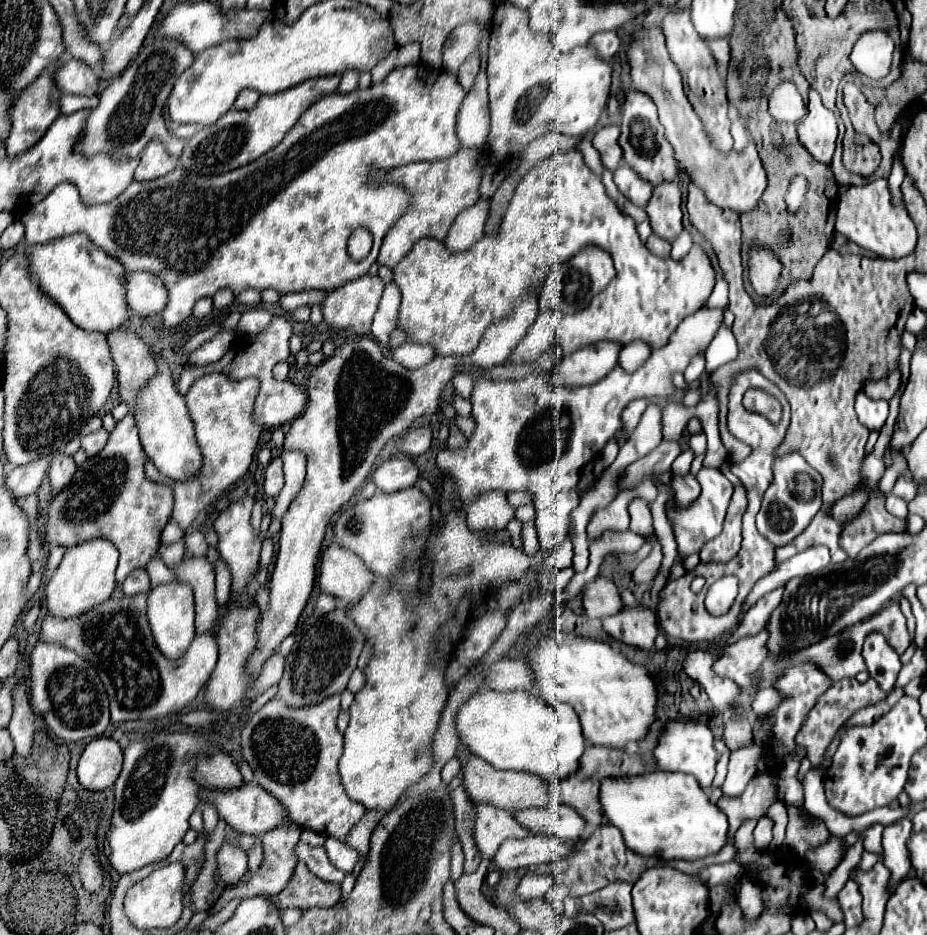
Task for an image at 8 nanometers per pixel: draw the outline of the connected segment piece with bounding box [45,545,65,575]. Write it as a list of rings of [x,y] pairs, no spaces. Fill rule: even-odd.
[[[57,545],[57,547],[51,547],[51,551],[49,551],[49,557],[47,557],[47,563],[45,563],[47,575],[49,575],[49,571],[57,569],[57,565],[61,563],[61,557],[63,557],[63,553],[65,553],[65,547],[61,547],[61,545]]]

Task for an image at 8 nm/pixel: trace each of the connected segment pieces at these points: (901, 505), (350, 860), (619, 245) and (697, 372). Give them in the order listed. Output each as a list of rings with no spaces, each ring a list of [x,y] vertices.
[[[889,495],[887,497],[887,511],[895,517],[901,517],[905,519],[907,517],[907,503],[901,499],[901,497],[895,497],[895,495]]]
[[[327,837],[327,841],[325,841],[323,847],[325,847],[331,863],[333,863],[337,869],[341,869],[341,871],[345,871],[345,873],[353,871],[355,863],[357,863],[357,857],[359,857],[359,853],[357,853],[355,849],[349,849],[343,841],[333,839],[333,837]]]
[[[565,151],[539,161],[519,181],[513,199],[503,213],[497,237],[483,237],[465,253],[449,253],[447,247],[435,239],[417,241],[411,253],[403,257],[401,263],[393,269],[395,283],[401,291],[397,329],[405,333],[409,343],[433,345],[435,355],[471,355],[477,349],[477,343],[487,325],[507,315],[507,311],[511,311],[513,307],[513,299],[517,299],[519,293],[539,287],[547,279],[547,269],[551,269],[551,265],[557,265],[559,261],[575,255],[585,243],[607,251],[615,261],[617,275],[611,279],[607,289],[593,297],[591,307],[573,313],[571,321],[563,321],[555,337],[555,343],[557,347],[561,347],[563,355],[569,355],[603,339],[621,341],[623,345],[641,339],[653,349],[659,349],[669,343],[677,325],[685,317],[705,307],[709,295],[713,293],[715,269],[709,255],[699,245],[693,245],[683,261],[659,259],[649,253],[645,243],[639,239],[635,221],[627,213],[623,213],[605,193],[599,175],[593,175],[591,169],[583,163],[583,155],[579,151]]]
[[[699,351],[697,355],[695,355],[695,359],[689,363],[689,367],[685,369],[685,379],[691,383],[691,381],[695,381],[697,377],[701,377],[705,373],[705,353],[703,351]]]

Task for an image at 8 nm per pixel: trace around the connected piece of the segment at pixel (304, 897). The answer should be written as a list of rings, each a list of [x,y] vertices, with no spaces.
[[[299,863],[295,867],[293,877],[289,879],[287,887],[277,895],[277,905],[279,905],[279,909],[331,907],[339,901],[339,897],[341,897],[339,883],[327,883],[327,881],[315,877],[303,863]]]

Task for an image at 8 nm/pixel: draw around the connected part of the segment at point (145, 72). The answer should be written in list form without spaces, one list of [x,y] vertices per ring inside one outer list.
[[[153,41],[141,47],[135,61],[123,71],[123,75],[111,79],[103,89],[99,105],[87,117],[87,135],[81,141],[79,149],[85,155],[111,153],[113,157],[137,157],[143,153],[147,143],[161,141],[169,155],[179,157],[185,141],[173,137],[163,119],[163,105],[171,93],[175,77],[183,73],[193,61],[193,53],[175,41]]]

